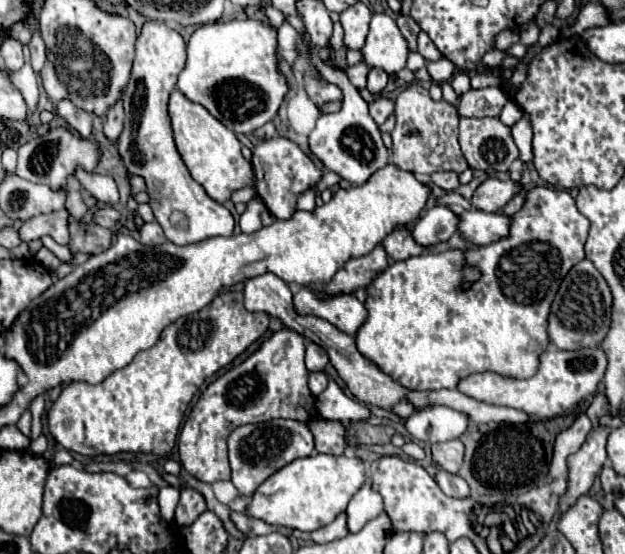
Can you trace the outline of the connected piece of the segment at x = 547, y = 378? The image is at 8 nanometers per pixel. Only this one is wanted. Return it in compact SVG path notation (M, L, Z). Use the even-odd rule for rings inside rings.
M600 345L576 349L576 351L546 349L540 355L538 371L528 379L504 377L500 373L476 373L476 375L470 375L468 379L462 379L458 385L458 391L484 403L506 405L506 407L530 413L538 419L550 419L550 417L562 415L566 409L580 403L588 395L594 395L598 383L606 373L606 367L608 367L608 359Z

